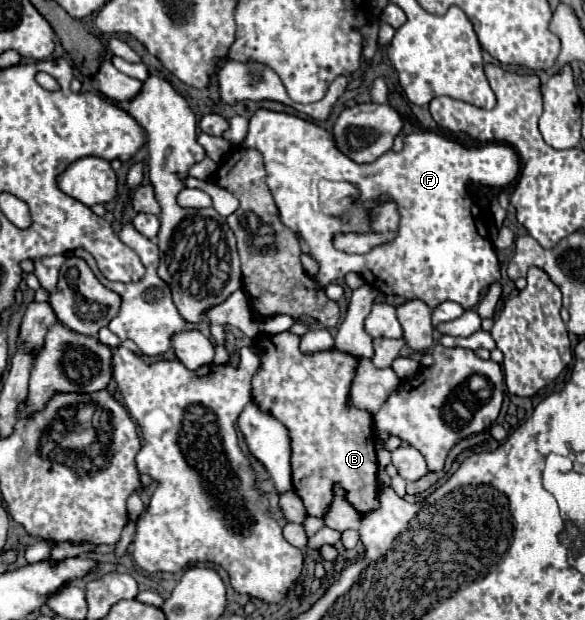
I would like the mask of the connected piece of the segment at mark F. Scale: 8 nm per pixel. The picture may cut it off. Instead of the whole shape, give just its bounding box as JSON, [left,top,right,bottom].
[239,110,519,310]

